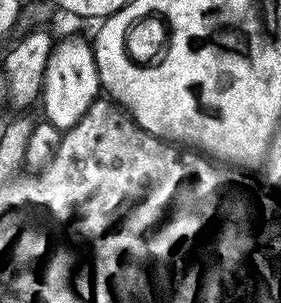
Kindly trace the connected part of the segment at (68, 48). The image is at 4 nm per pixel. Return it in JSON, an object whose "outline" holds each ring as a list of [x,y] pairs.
{"outline":[[[57,39],[52,46],[52,52],[46,62],[44,75],[43,119],[52,123],[59,130],[72,128],[86,110],[101,95],[100,75],[96,65],[96,54],[91,43],[84,40]]]}

